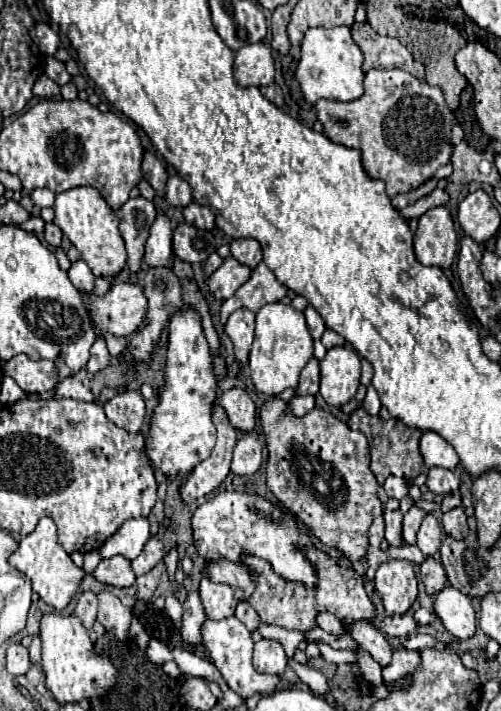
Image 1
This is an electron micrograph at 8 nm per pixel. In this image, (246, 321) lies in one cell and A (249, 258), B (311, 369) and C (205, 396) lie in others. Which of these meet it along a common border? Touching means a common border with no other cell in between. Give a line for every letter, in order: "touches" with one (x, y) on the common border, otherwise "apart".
A: apart
B: apart
C: apart

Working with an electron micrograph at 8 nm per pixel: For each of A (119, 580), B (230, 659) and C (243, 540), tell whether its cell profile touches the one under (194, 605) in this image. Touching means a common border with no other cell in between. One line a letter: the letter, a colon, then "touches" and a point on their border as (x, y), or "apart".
A: apart
B: touches (201, 631)
C: apart

